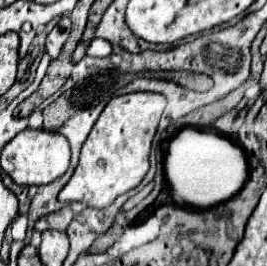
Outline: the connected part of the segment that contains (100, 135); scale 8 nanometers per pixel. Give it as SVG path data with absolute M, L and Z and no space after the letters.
M134 92L112 98L96 120L90 136L86 138L78 166L70 182L60 190L58 200L64 204L84 202L92 208L106 208L114 202L116 196L136 188L150 168L150 144L164 106L166 98L156 92Z

